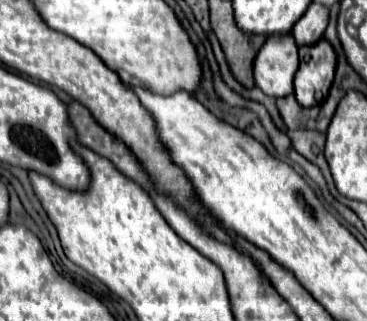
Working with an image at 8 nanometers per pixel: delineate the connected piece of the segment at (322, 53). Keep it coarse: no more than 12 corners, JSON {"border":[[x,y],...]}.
{"border":[[326,39],[300,49],[294,97],[312,107],[328,97],[336,53]]}

